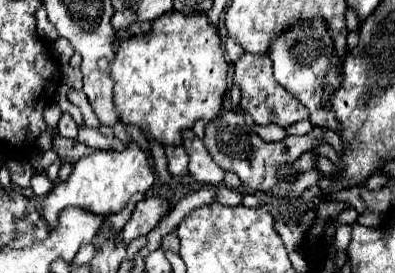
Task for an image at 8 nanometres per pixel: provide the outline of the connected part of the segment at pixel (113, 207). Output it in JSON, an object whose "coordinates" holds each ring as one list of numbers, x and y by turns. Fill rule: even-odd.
{"coordinates":[[131,142,123,152,115,150,97,150,89,156,83,156,77,160,69,180,59,182,53,186,53,190,47,194,43,216,49,228,55,228,59,224,59,212,67,206,89,210,91,214,105,216,105,214,119,214,133,194,145,194,153,186,155,174,149,166,147,156,143,150]]}

